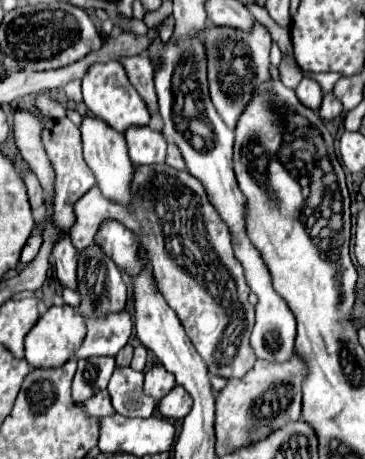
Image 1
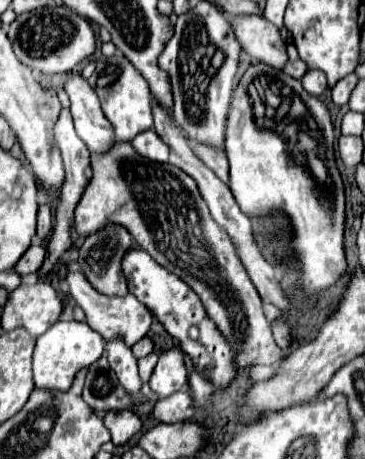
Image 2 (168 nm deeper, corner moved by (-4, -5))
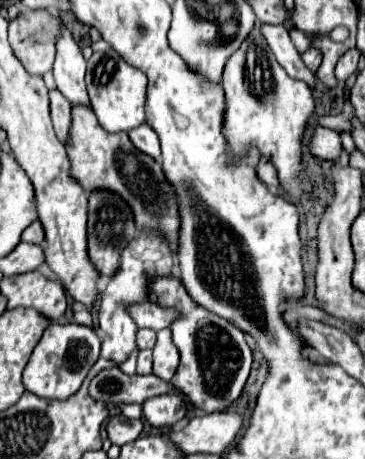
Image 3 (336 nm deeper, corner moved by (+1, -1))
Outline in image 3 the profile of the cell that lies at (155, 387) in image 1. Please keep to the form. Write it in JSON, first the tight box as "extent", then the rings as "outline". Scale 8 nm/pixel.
{"extent":[154,331,180,379],"outline":[[[158,331],[158,341],[154,345],[154,373],[164,379],[172,379],[180,363],[178,347],[172,341],[172,331]]]}

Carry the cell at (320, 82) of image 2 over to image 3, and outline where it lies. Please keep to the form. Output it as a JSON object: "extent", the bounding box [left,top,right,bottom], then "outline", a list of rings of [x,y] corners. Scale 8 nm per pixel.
{"extent":[302,47,322,69],"outline":[[[310,47],[308,51],[302,53],[302,61],[308,65],[308,69],[318,69],[320,61],[322,61],[322,53],[316,47]]]}

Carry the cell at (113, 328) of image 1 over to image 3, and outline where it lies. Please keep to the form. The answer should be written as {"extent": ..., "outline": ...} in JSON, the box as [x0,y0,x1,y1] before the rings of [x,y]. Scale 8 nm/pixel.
{"extent":[130,301,180,331],"outline":[[[148,301],[144,305],[136,305],[130,309],[130,313],[132,313],[132,319],[136,321],[138,327],[148,327],[154,331],[166,329],[168,325],[172,325],[172,321],[176,321],[176,317],[180,317],[180,313],[176,309],[156,305],[154,301]]]}

